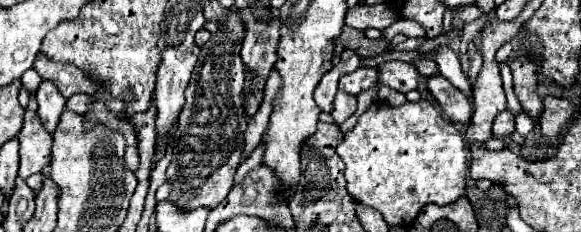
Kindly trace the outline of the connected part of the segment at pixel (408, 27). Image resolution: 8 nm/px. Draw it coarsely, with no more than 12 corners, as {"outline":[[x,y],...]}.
{"outline":[[397,20],[383,30],[385,42],[395,34],[427,38],[423,28],[411,20]]}

